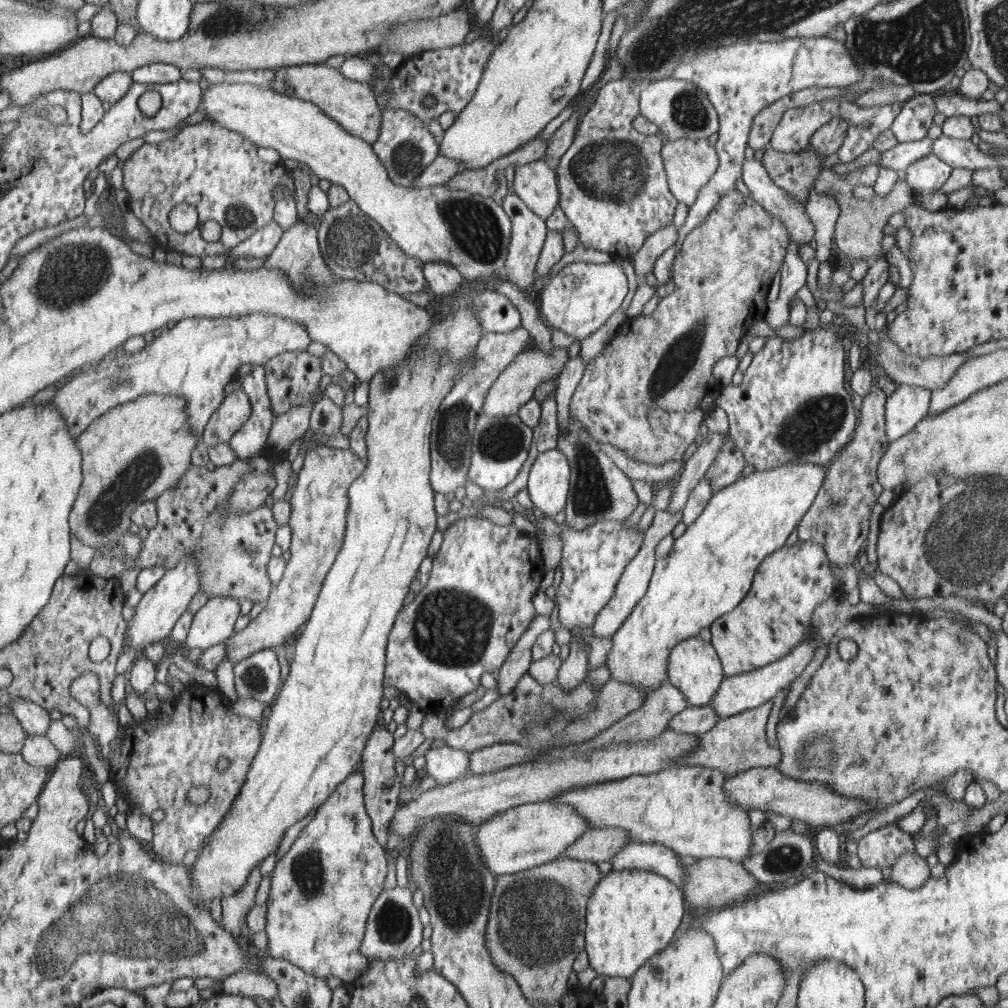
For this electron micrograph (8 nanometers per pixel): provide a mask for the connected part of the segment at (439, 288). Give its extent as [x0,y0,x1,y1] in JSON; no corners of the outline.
[423,262,462,296]

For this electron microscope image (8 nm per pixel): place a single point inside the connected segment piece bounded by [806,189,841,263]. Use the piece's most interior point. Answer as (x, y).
(823, 211)

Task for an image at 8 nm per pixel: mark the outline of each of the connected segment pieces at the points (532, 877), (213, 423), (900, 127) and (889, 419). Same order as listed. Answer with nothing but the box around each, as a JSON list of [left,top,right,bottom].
[[486,855,604,1005],[202,390,253,447],[891,94,936,143],[885,385,931,441]]

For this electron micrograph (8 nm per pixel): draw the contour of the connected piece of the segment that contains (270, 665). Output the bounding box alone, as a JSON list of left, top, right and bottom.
[234,648,282,708]

